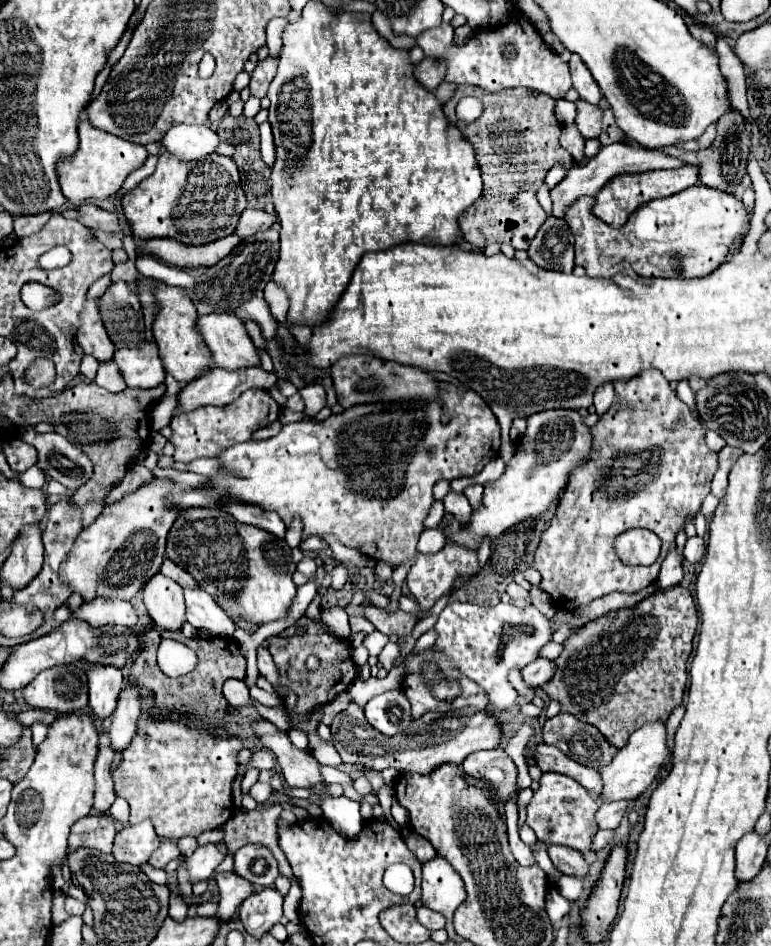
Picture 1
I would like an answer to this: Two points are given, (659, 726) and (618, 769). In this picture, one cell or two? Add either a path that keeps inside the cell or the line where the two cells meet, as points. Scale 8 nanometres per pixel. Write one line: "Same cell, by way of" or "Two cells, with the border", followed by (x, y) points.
Same cell, by way of (627, 763)

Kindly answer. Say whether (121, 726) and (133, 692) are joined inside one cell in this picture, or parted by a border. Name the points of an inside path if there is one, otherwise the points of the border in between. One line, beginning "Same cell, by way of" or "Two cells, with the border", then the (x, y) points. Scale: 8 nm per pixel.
Same cell, by way of (130, 709)

